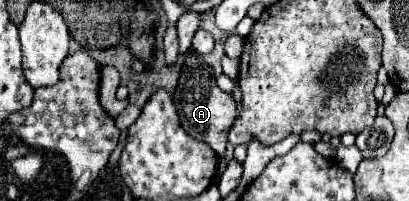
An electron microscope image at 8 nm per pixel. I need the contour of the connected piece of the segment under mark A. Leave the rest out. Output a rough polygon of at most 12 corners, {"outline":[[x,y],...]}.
{"outline":[[198,57],[182,65],[174,105],[184,131],[222,157],[236,101]]}

